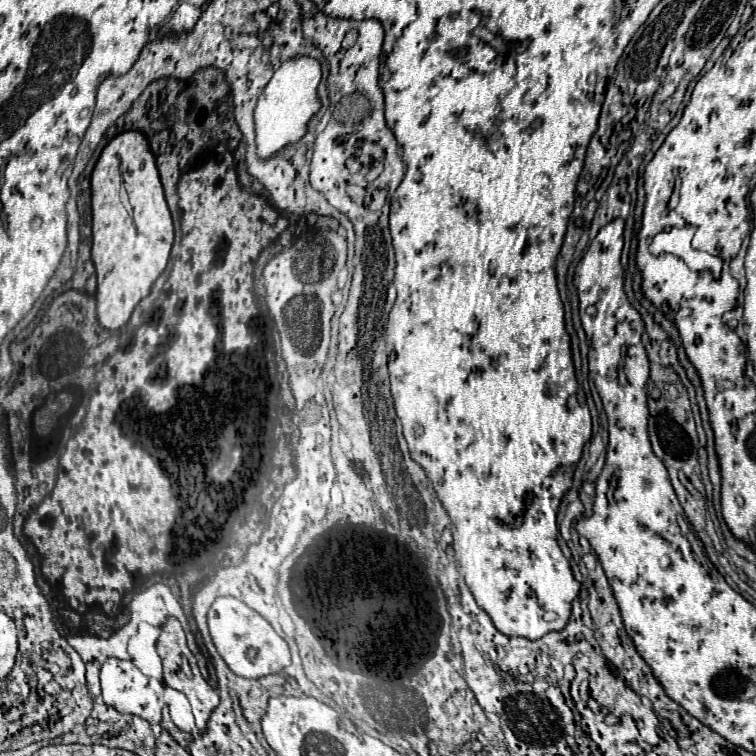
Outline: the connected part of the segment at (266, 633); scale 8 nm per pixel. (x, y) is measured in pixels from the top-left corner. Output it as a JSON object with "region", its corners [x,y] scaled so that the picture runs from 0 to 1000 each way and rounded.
{"region":[[[307,788],[283,794],[275,807],[275,831],[288,865],[315,894],[344,897],[344,892],[365,889],[365,881],[384,878],[384,860],[376,844],[370,844],[341,810],[331,807],[325,799]]]}

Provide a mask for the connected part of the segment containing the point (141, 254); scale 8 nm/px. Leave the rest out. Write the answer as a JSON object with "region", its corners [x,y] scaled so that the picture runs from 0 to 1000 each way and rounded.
{"region":[[[167,172],[151,180],[135,198],[122,235],[122,324],[120,341],[130,362],[127,405],[180,405],[196,386],[204,370],[217,360],[230,320],[230,296],[225,278],[217,265],[204,204],[198,201],[196,185],[185,172]]]}

